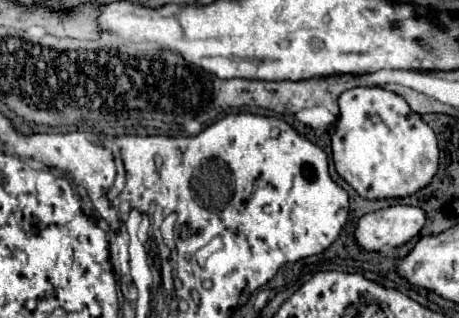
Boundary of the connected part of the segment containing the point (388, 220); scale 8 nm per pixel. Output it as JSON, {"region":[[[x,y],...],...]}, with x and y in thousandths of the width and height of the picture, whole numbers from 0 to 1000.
{"region":[[[854,645],[780,689],[771,720],[776,764],[789,789],[828,789],[832,777],[871,777],[924,714],[924,664],[893,645]]]}

